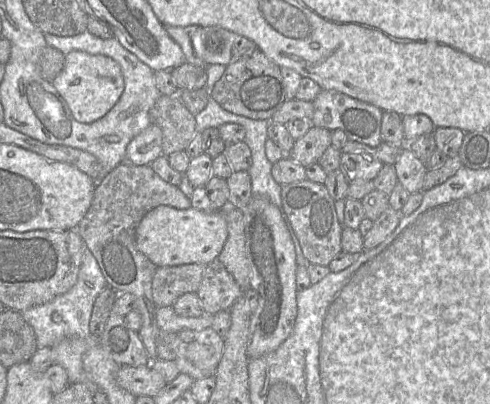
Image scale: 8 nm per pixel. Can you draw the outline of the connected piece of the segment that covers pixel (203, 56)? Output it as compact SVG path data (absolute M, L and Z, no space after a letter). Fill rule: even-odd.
M199 26L191 40L195 54L207 65L228 66L257 50L252 40L218 26Z

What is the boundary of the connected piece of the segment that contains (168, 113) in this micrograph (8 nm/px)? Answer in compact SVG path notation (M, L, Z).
M160 95L149 112L152 124L162 130L162 155L184 151L195 134L195 116L184 106L178 95Z

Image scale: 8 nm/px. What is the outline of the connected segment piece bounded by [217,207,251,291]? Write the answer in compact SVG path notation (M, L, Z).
M221 209L227 222L228 237L218 256L243 291L251 289L250 270L246 258L243 210Z

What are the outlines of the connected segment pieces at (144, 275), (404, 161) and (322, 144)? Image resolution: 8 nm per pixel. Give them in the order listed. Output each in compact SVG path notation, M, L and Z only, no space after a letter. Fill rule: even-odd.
M122 162L101 181L97 181L92 204L76 228L87 249L95 257L106 280L106 286L117 293L131 293L135 296L136 309L142 318L138 334L150 363L158 360L157 344L160 334L156 319L157 307L152 296L152 279L157 266L137 249L135 233L143 217L161 205L188 209L191 207L191 199L186 197L178 186L164 181L151 165L135 166Z
M407 146L402 147L398 159L393 166L397 173L398 182L410 194L422 192L423 181L428 168Z
M311 126L308 132L295 140L289 154L293 161L304 167L317 163L326 149L332 145L332 132L326 128Z

